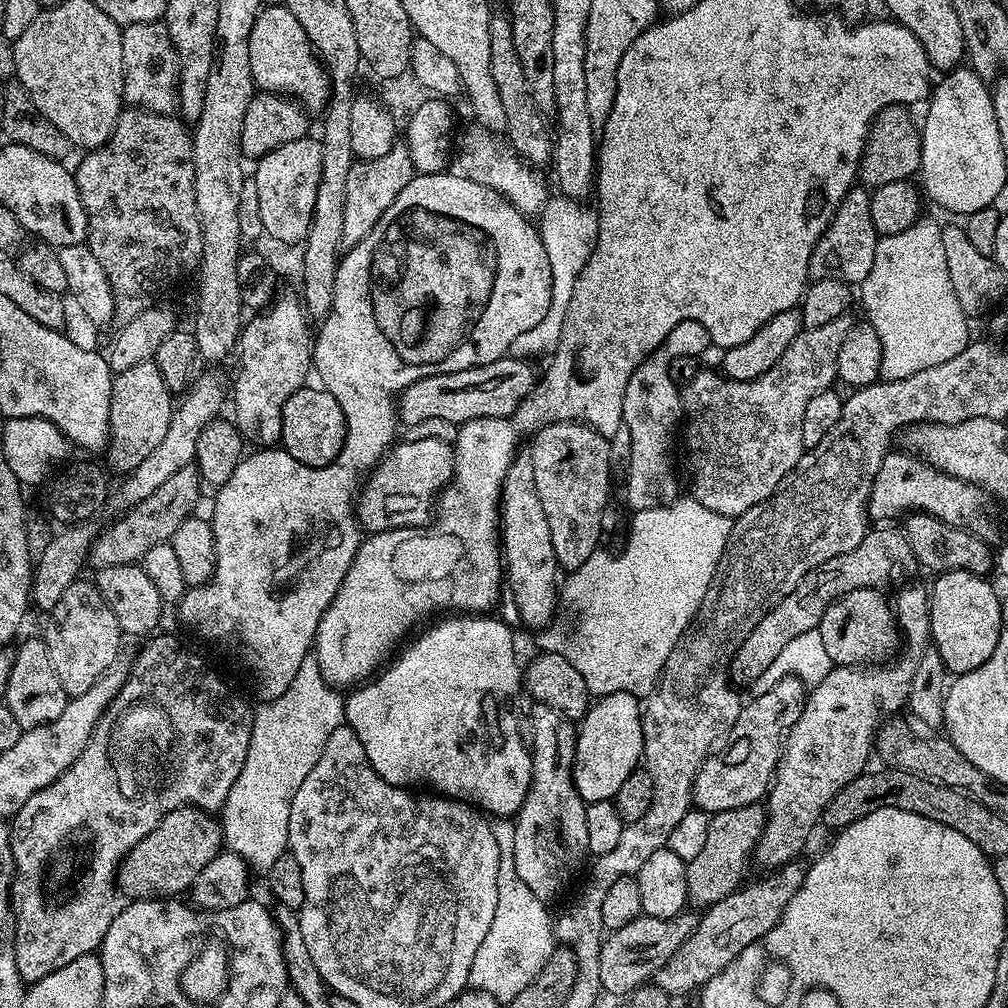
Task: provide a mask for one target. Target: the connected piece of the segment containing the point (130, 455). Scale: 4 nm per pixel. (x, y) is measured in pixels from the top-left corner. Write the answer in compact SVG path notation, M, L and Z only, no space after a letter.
M153 359L115 373L110 394L107 467L113 473L127 474L133 472L145 458L150 458L150 454L154 454L154 446L158 446L158 442L166 438L166 430L170 430L173 407L173 393L168 391Z

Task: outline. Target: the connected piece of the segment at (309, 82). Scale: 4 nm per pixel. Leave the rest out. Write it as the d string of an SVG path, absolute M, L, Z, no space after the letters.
M283 3L261 7L250 30L250 70L252 83L266 92L279 92L292 97L309 113L320 114L328 106L330 81L316 55L306 30Z

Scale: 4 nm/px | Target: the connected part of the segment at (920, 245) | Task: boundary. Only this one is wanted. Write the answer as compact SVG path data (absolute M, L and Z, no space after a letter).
M921 218L902 230L902 234L879 237L874 250L874 266L870 266L870 274L866 274L866 278L858 285L858 300L864 303L867 323L872 324L874 330L878 330L878 338L882 338L880 374L885 380L901 380L910 374L918 374L918 370L926 370L926 366L950 362L950 358L962 354L964 347L970 343L970 319L963 312L953 283L950 282L942 232L941 221Z

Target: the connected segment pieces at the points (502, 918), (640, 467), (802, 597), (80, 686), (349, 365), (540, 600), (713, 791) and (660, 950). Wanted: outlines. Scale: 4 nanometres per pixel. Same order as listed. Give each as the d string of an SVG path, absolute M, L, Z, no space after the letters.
M496 818L491 821L494 830L494 842L498 842L498 904L494 906L494 920L468 975L469 985L477 992L490 994L502 1006L507 1006L546 966L554 947L554 920L548 917L549 905L538 898L522 882L514 866L514 832L513 821L508 818Z
M687 320L678 322L670 334L652 353L643 360L630 374L630 382L626 382L626 398L622 398L622 418L624 419L623 428L630 434L630 458L626 465L628 477L624 480L624 496L628 499L629 509L632 512L650 512L663 504L671 504L677 499L676 491L679 490L680 484L676 481L676 468L672 465L672 456L668 451L672 448L672 443L677 443L678 429L682 424L684 415L684 401L682 399L681 389L676 388L672 381L672 363L679 356L700 356L707 348L713 347L710 338L710 330L702 326L702 322Z
M890 526L877 528L880 529L871 529L854 550L838 558L827 559L814 570L808 571L798 586L759 620L731 660L729 679L733 685L750 686L761 677L791 639L819 627L822 614L838 598L853 590L883 587L907 574L911 564L914 564L914 557L903 531L892 530Z
M78 578L66 586L62 598L58 598L58 606L47 613L46 620L48 625L42 631L42 639L50 654L50 666L54 666L58 682L62 682L62 690L66 690L70 698L86 694L100 675L117 663L122 633L116 612L106 606L95 583L88 581L87 584L84 578Z
M451 171L426 172L413 175L412 181L390 202L386 214L378 218L374 230L362 238L353 248L347 249L341 255L336 266L334 278L334 298L332 308L327 316L323 317L320 333L315 333L312 344L311 367L320 375L319 383L331 394L342 406L342 414L346 418L346 434L344 445L332 463L325 468L311 468L298 463L291 458L283 458L282 452L276 446L264 446L251 456L245 455L240 465L230 474L230 482L226 482L215 493L214 518L211 522L212 533L215 542L215 572L206 584L188 588L183 599L176 606L181 620L192 628L200 637L218 642L236 654L242 667L250 678L255 690L254 694L259 703L268 703L286 692L291 679L297 673L314 644L318 622L322 614L328 608L337 593L338 586L353 561L354 554L360 549L362 529L360 521L356 518L356 497L362 487L362 477L371 472L384 457L385 452L392 447L398 436L398 424L392 420L372 420L372 412L389 412L394 408L394 401L401 392L406 390L414 382L421 380L423 376L433 376L443 372L457 372L458 370L470 370L483 364L489 364L495 360L501 360L508 355L510 342L526 334L526 330L534 330L538 322L546 316L546 310L550 308L552 297L552 275L550 274L550 260L546 258L546 246L538 238L538 228L531 219L524 217L513 204L502 194L490 190L486 186L478 186L478 182L470 182L470 178L458 178Z
M528 450L517 451L510 462L510 470L506 470L500 495L500 551L506 588L512 591L512 604L521 622L528 628L546 627L558 609L558 565L554 542L550 542L550 522L546 522L542 498L538 498L534 462Z
M797 676L782 678L770 690L766 690L766 694L752 696L749 699L749 704L747 701L741 707L740 713L738 714L738 722L734 722L734 726L728 732L726 743L723 747L713 751L702 762L702 766L694 778L694 786L692 787L693 805L699 811L715 814L722 810L734 810L738 806L761 803L767 797L772 777L776 774L776 764L780 760L780 753L782 751L786 729L790 724L790 717L804 709L805 699L806 686Z
M685 910L669 920L642 914L627 926L611 929L600 945L598 974L601 989L607 995L609 992L612 996L624 998L638 986L649 983L657 970L666 966L674 954L678 954L678 946L682 946L682 942L686 942L686 938L696 931L698 916L695 911L691 911Z

